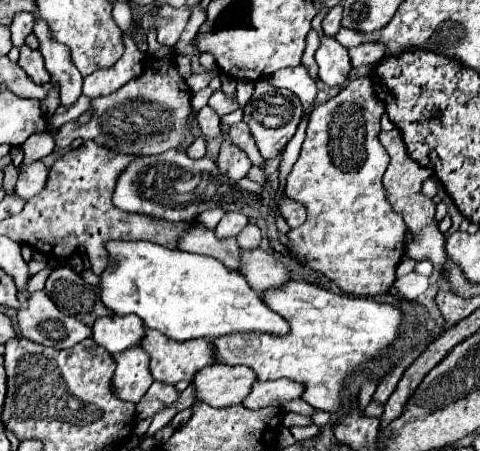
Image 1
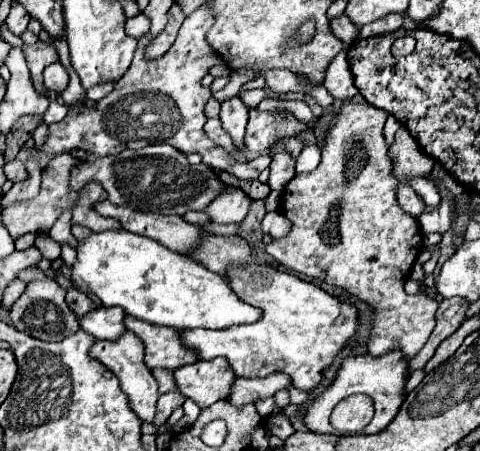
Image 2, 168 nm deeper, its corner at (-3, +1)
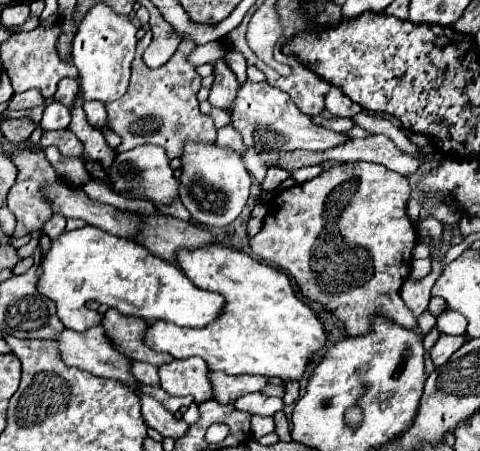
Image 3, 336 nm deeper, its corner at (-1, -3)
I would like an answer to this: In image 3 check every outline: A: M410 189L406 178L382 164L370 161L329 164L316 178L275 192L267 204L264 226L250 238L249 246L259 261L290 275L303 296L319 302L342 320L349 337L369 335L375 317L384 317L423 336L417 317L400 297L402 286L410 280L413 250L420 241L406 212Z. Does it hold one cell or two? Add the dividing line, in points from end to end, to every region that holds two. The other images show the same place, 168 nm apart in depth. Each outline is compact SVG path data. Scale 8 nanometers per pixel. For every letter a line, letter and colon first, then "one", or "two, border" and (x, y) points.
A: one

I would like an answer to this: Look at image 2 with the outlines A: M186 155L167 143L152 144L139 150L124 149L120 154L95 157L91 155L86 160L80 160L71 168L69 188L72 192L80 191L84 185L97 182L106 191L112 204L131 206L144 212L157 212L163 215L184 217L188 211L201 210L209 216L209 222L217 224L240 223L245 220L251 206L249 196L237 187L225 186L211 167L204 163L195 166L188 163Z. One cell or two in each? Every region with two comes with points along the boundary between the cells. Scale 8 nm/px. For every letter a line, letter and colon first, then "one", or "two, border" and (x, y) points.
A: two, border (226, 186), (215, 198), (204, 210)

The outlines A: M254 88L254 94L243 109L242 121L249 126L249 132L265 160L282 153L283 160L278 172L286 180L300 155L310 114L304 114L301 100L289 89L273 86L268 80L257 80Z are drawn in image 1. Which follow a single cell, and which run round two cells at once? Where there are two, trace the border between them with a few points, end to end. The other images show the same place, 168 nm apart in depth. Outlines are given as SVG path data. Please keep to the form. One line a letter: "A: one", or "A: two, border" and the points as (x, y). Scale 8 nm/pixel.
A: two, border (304, 114), (293, 133), (282, 152)

